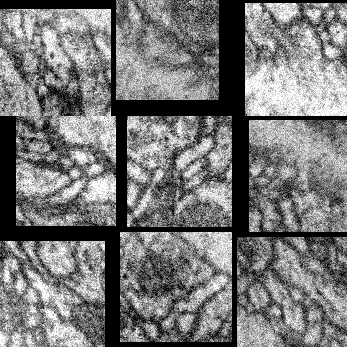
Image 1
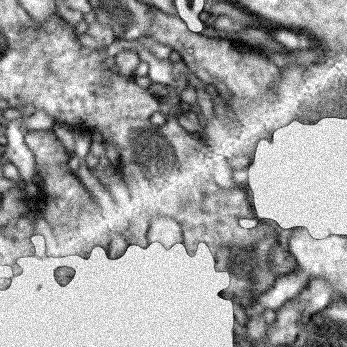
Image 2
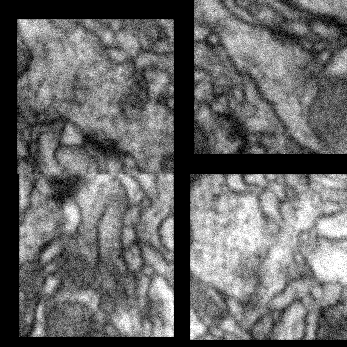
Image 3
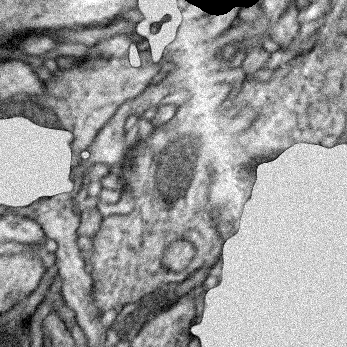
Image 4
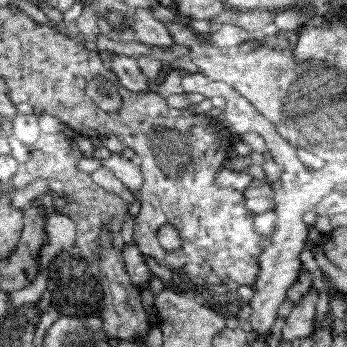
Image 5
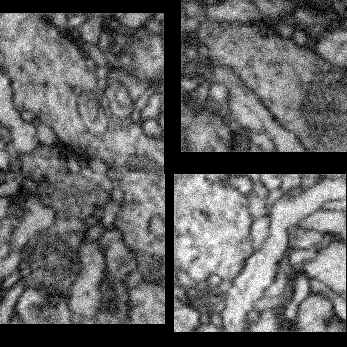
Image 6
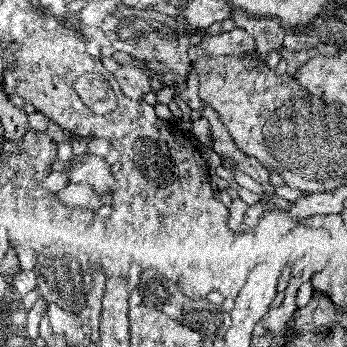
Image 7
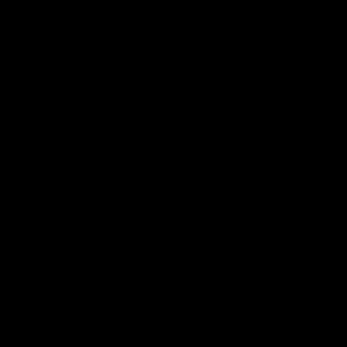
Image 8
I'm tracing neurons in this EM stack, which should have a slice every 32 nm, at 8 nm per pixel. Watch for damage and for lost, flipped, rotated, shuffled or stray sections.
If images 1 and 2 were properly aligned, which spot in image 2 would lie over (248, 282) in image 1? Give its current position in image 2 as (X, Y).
(118, 49)

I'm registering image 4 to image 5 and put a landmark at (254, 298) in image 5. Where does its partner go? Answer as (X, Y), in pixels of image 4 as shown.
(102, 320)

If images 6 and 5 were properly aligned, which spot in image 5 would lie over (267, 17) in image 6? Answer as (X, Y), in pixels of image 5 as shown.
(256, 35)

